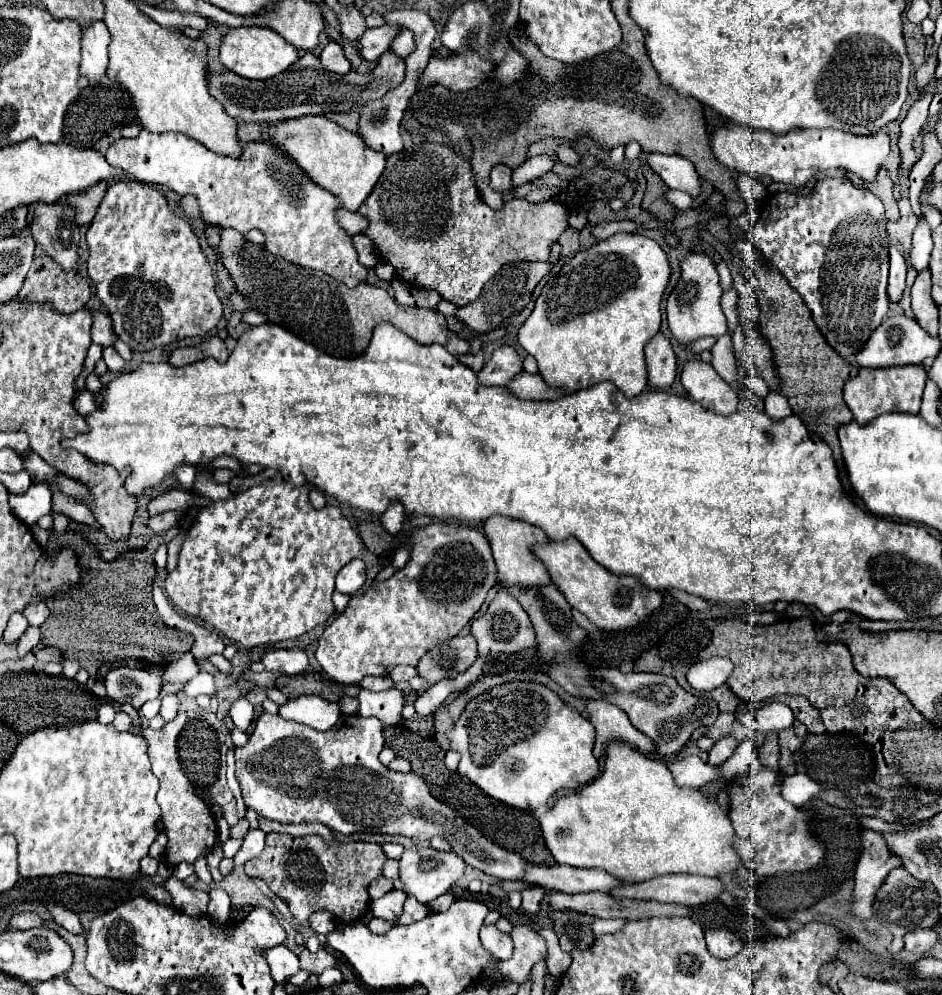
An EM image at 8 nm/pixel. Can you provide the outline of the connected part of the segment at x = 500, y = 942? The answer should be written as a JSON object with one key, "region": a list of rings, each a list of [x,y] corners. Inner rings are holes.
{"region":[[[482,925],[480,927],[480,941],[482,945],[496,957],[500,959],[510,959],[512,957],[512,939],[510,935],[498,931],[494,925]]]}

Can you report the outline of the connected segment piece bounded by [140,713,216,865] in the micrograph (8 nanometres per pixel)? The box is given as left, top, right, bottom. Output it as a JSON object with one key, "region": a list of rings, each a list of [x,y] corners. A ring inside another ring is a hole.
{"region":[[[184,713],[176,715],[174,721],[166,723],[160,731],[154,729],[142,729],[142,737],[148,743],[148,755],[152,761],[152,773],[160,779],[160,789],[158,789],[158,805],[162,809],[162,823],[168,835],[168,853],[164,857],[166,863],[178,865],[182,861],[194,863],[196,857],[202,851],[210,851],[216,845],[216,823],[214,817],[208,809],[208,805],[196,795],[192,783],[180,769],[178,753],[176,753],[176,737],[184,727]]]}

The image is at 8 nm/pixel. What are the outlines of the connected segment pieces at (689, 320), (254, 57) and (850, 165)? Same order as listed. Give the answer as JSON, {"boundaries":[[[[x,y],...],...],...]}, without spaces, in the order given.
{"boundaries":[[[[688,251],[686,257],[680,261],[680,267],[682,275],[666,301],[666,317],[672,335],[680,341],[680,345],[688,345],[692,339],[698,337],[718,338],[726,334],[728,325],[720,307],[722,287],[718,283],[718,273],[712,257],[706,253]]],[[[258,25],[230,29],[224,35],[222,47],[220,47],[220,61],[224,63],[224,67],[248,79],[270,79],[282,73],[284,69],[288,69],[296,59],[298,59],[298,49],[292,43],[288,43],[274,29],[258,27]]],[[[732,123],[726,127],[716,127],[710,133],[710,147],[716,159],[734,171],[768,175],[774,181],[792,183],[800,187],[814,177],[816,167],[848,169],[864,181],[874,181],[878,167],[888,157],[890,139],[884,133],[878,133],[874,137],[870,135],[858,137],[858,135],[848,135],[844,131],[802,131],[802,129],[778,137],[770,131],[758,131]]]]}

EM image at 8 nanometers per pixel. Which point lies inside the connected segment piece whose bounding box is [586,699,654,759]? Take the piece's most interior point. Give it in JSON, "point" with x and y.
{"point":[610,722]}

